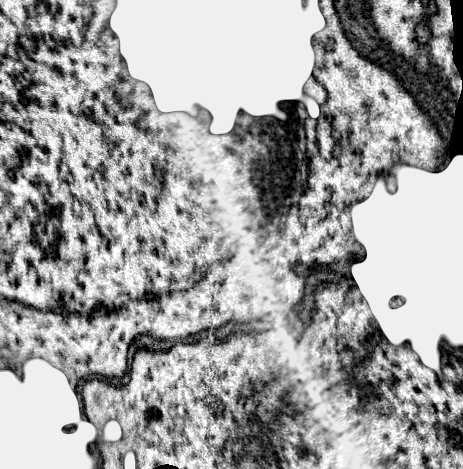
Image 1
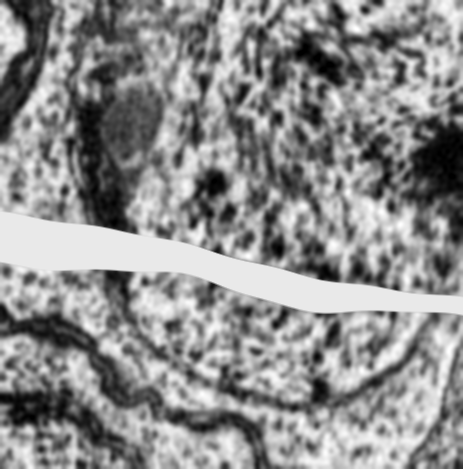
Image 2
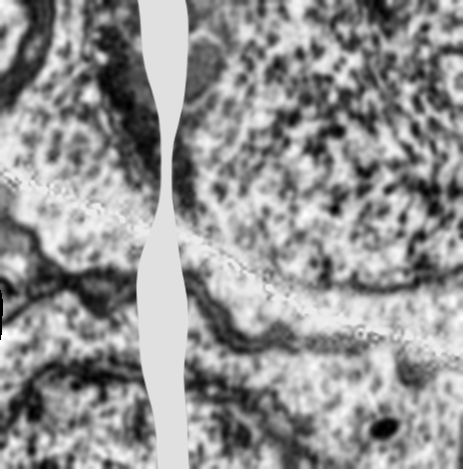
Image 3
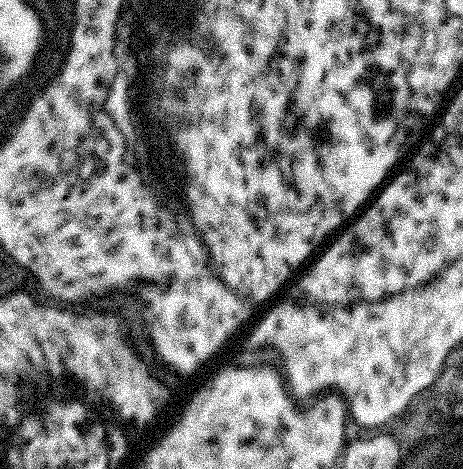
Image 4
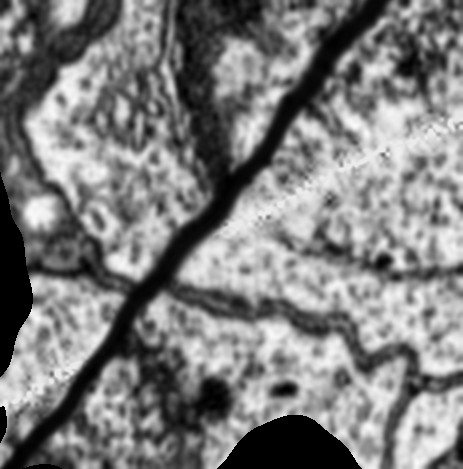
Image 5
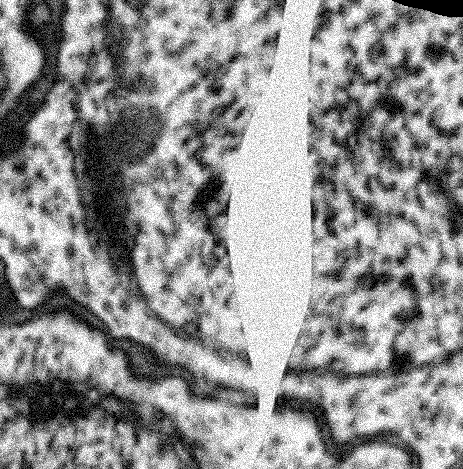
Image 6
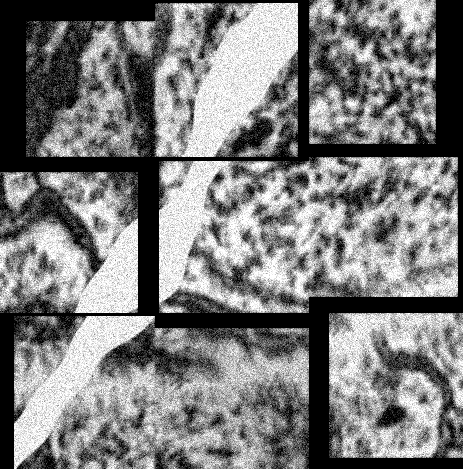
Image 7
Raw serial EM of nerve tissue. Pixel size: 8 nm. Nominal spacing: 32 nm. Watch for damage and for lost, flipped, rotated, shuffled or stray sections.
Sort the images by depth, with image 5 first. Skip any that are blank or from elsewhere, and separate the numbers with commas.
5, 4, 1, 3, 2, 6, 7

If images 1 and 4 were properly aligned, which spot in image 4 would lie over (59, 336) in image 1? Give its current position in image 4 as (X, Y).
(358, 333)

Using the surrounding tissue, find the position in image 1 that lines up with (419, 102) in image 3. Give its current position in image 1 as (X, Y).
(24, 132)

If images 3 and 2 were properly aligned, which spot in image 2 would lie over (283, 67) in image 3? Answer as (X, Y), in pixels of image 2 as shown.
(210, 117)

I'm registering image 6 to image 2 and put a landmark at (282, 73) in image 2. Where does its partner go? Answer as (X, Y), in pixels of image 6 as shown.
(365, 122)

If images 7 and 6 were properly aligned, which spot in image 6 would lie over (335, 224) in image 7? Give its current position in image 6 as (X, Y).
(353, 310)

